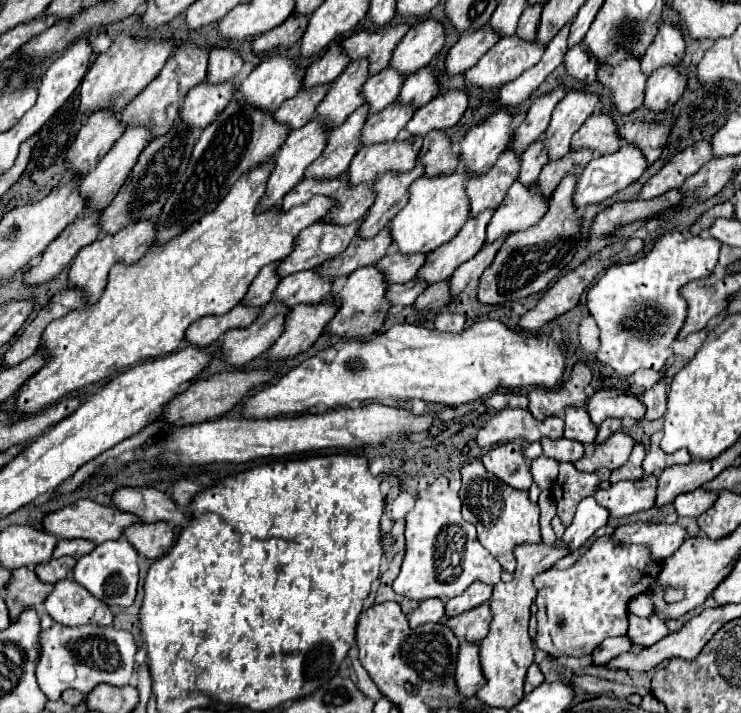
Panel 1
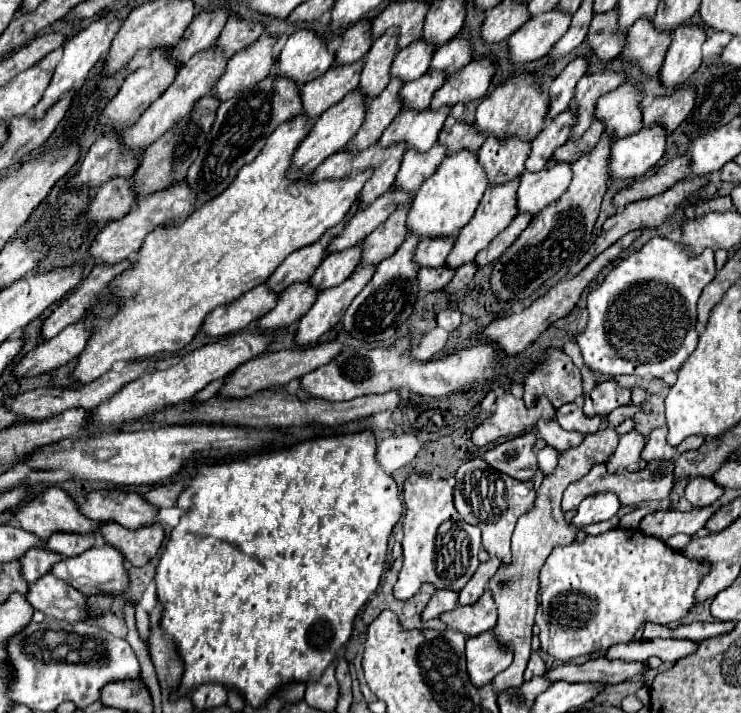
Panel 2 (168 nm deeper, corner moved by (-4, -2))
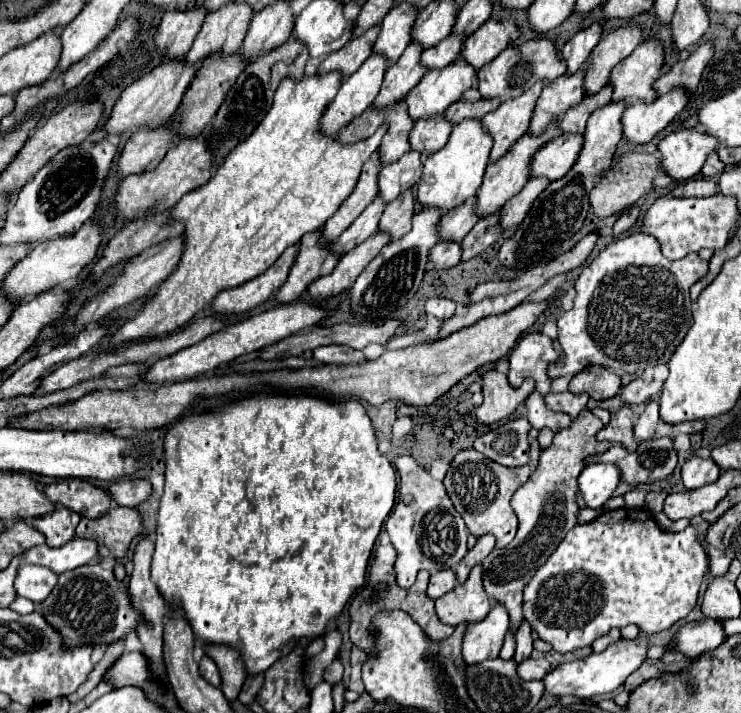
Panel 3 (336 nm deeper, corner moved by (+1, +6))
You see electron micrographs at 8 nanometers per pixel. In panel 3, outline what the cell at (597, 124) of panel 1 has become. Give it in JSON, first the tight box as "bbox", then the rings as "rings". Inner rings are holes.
{"bbox":[609,40,663,104],"rings":[[[659,40],[643,42],[635,48],[623,64],[609,76],[609,84],[613,86],[613,102],[645,102],[651,104],[655,100],[653,82],[659,78],[659,68],[663,64],[663,46]]]}

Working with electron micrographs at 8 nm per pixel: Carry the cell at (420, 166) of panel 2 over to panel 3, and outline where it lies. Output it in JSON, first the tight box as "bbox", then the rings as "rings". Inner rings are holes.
{"bbox":[409,116,451,156],"rings":[[[435,116],[435,120],[421,120],[413,126],[411,134],[409,134],[409,144],[411,150],[429,156],[437,150],[441,150],[451,134],[451,124],[447,124],[447,120],[443,120],[443,116]]]}

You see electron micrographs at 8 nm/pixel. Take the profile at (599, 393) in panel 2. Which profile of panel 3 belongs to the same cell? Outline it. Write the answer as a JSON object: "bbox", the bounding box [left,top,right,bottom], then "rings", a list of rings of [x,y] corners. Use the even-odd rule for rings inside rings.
{"bbox":[569,366,621,400],"rings":[[[591,366],[575,374],[569,382],[569,392],[583,394],[587,392],[593,400],[609,400],[621,390],[621,378],[603,366]]]}

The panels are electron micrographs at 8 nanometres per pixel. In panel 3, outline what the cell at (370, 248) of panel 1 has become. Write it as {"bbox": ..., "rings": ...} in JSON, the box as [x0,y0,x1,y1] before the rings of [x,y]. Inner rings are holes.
{"bbox":[379,192,413,240],"rings":[[[403,192],[397,200],[385,206],[381,222],[379,222],[379,232],[387,232],[393,240],[399,240],[403,234],[411,230],[411,218],[413,218],[413,194]]]}

